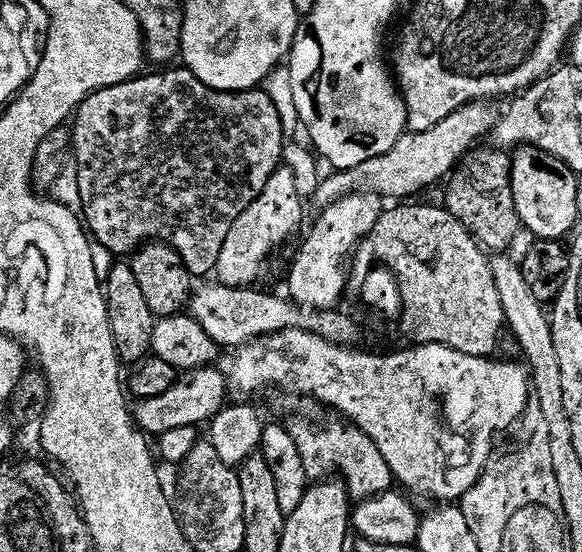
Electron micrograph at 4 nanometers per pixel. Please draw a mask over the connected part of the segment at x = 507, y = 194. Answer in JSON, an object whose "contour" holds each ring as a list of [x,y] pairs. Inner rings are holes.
{"contour":[[[494,146],[488,148],[480,147],[472,151],[454,169],[453,175],[446,181],[447,201],[445,207],[448,212],[452,212],[465,226],[465,230],[475,237],[475,241],[480,244],[488,253],[503,254],[508,251],[507,247],[518,238],[521,233],[521,221],[517,214],[517,206],[513,202],[513,186],[511,185],[511,156],[506,151]]]}

